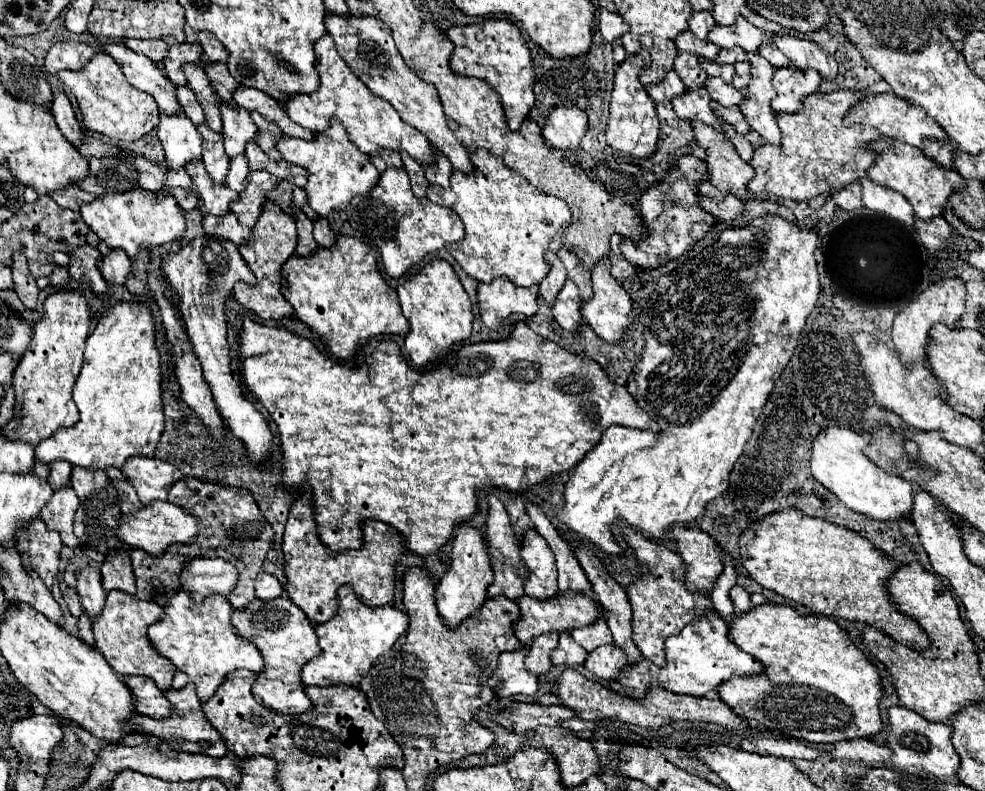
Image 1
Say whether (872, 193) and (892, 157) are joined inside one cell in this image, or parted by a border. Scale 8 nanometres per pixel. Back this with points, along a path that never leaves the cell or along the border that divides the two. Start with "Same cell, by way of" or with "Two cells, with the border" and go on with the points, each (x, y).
Two cells, with the border (867, 177), (872, 183), (890, 188), (902, 194), (913, 207), (916, 217)

